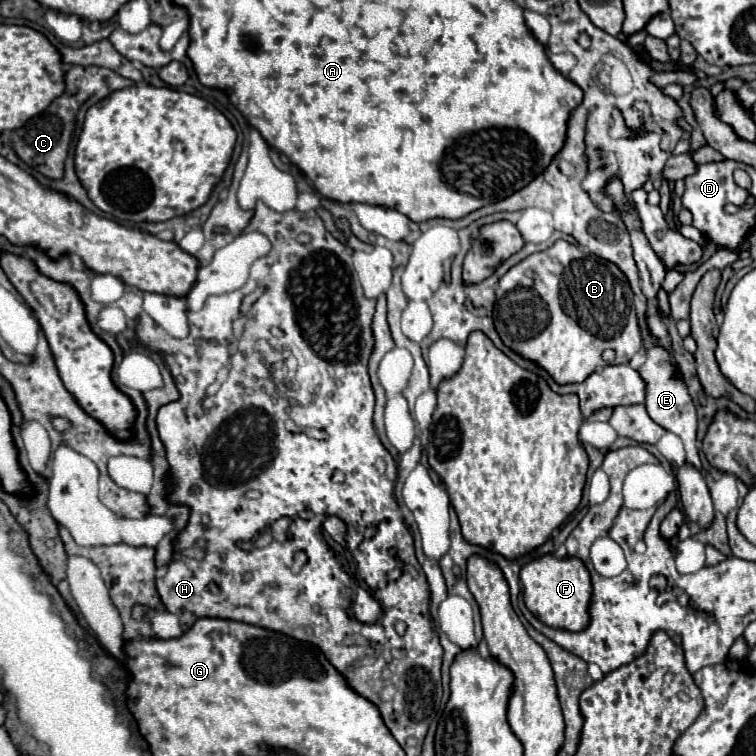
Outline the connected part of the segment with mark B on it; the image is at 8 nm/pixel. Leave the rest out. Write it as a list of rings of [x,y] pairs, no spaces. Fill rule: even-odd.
[[[566,240],[530,254],[500,278],[494,326],[512,352],[536,362],[558,384],[584,382],[598,366],[606,364],[602,352],[608,348],[616,352],[616,364],[628,364],[642,348],[626,276],[612,262],[584,254]]]

